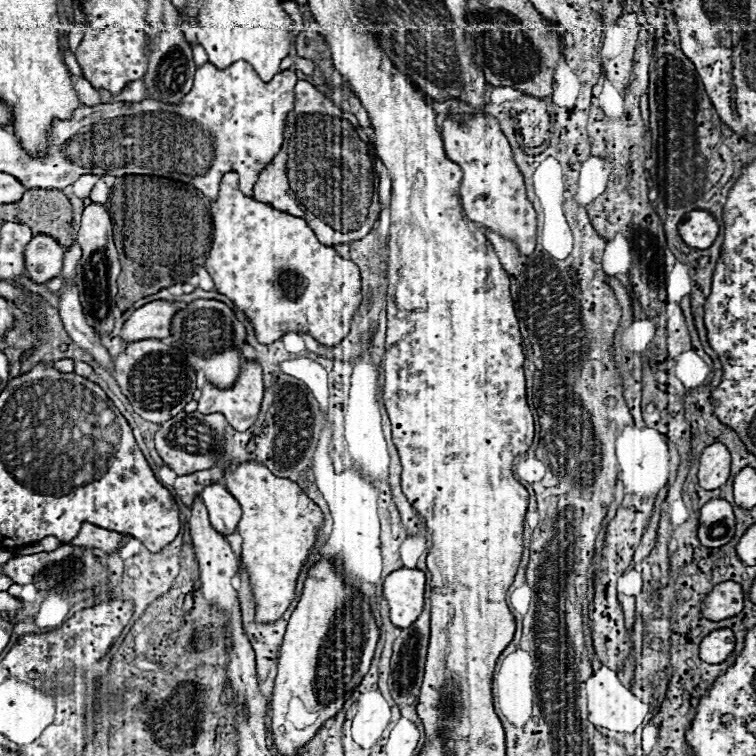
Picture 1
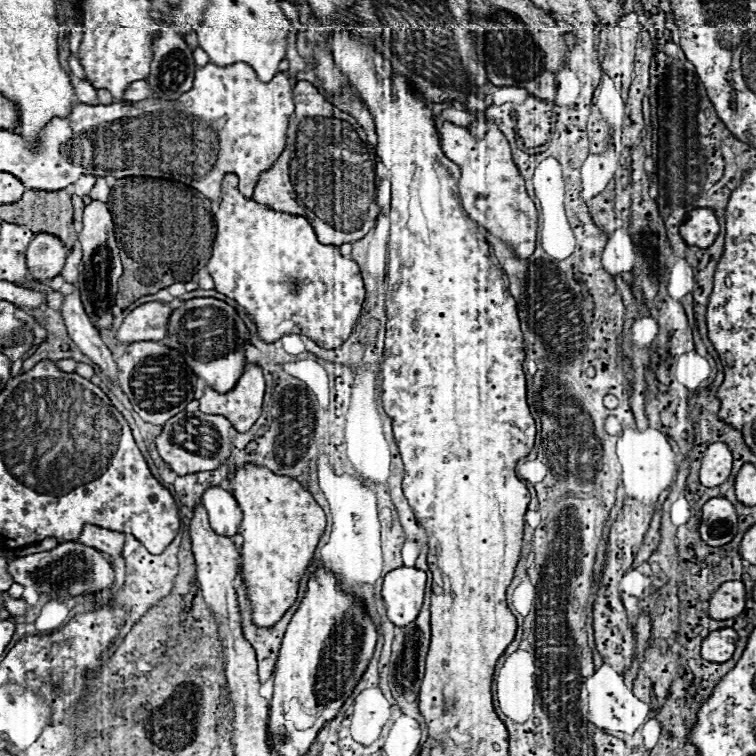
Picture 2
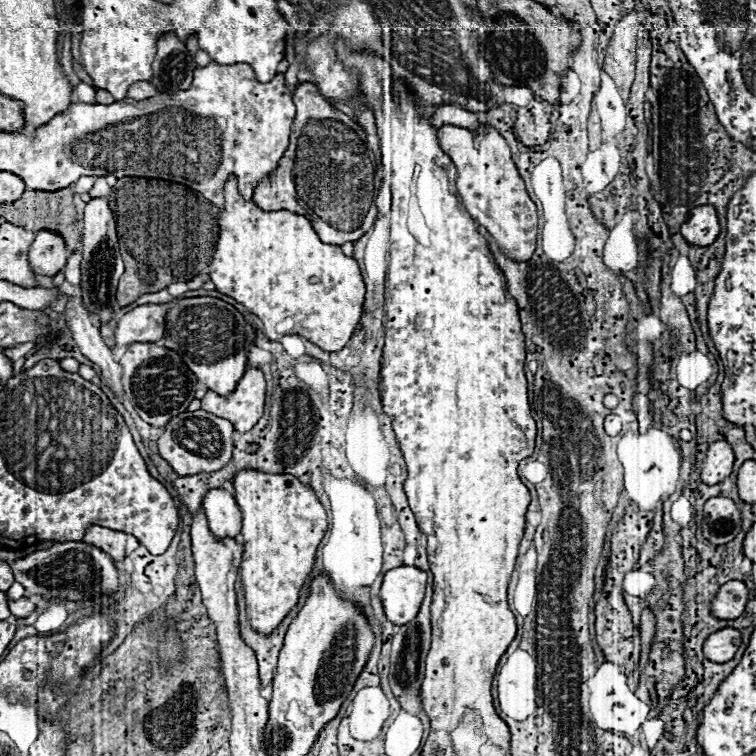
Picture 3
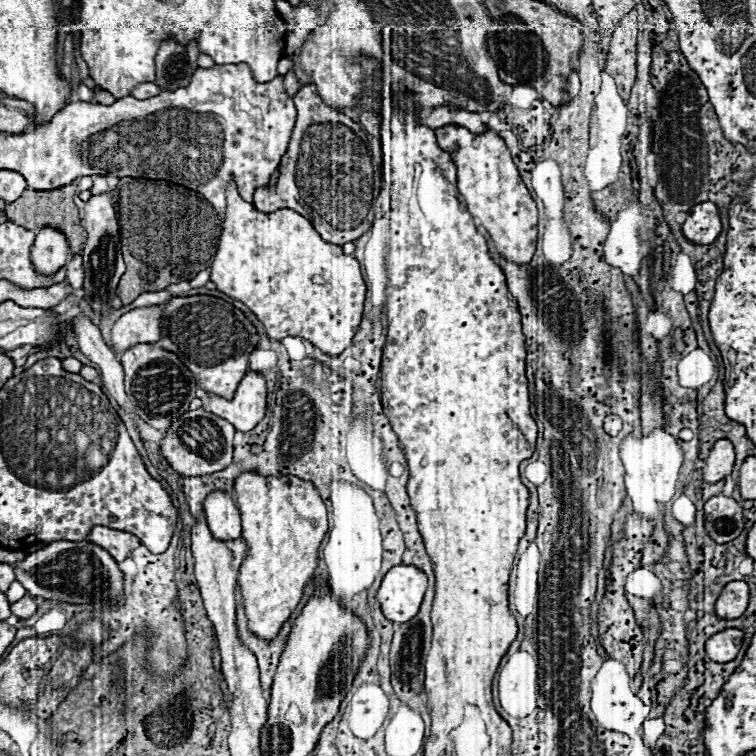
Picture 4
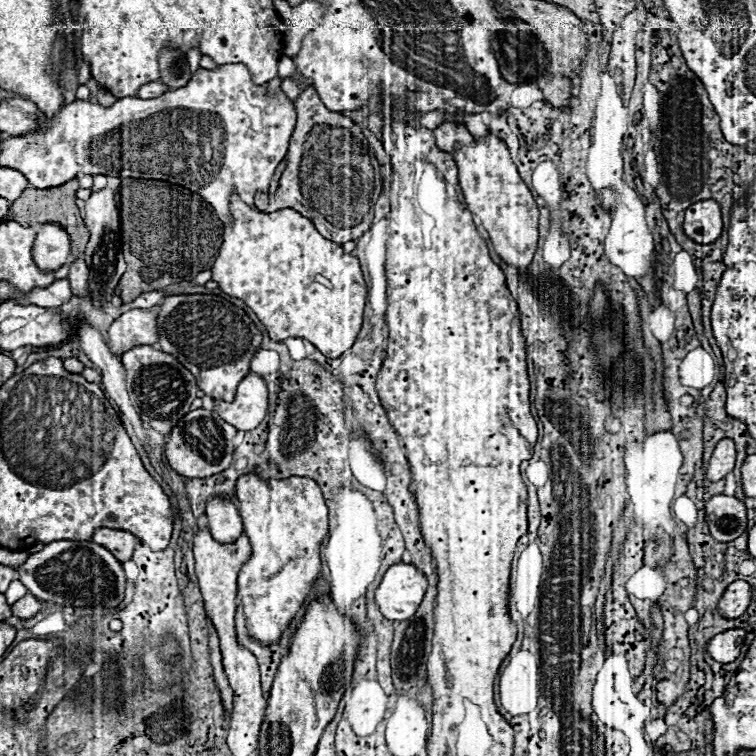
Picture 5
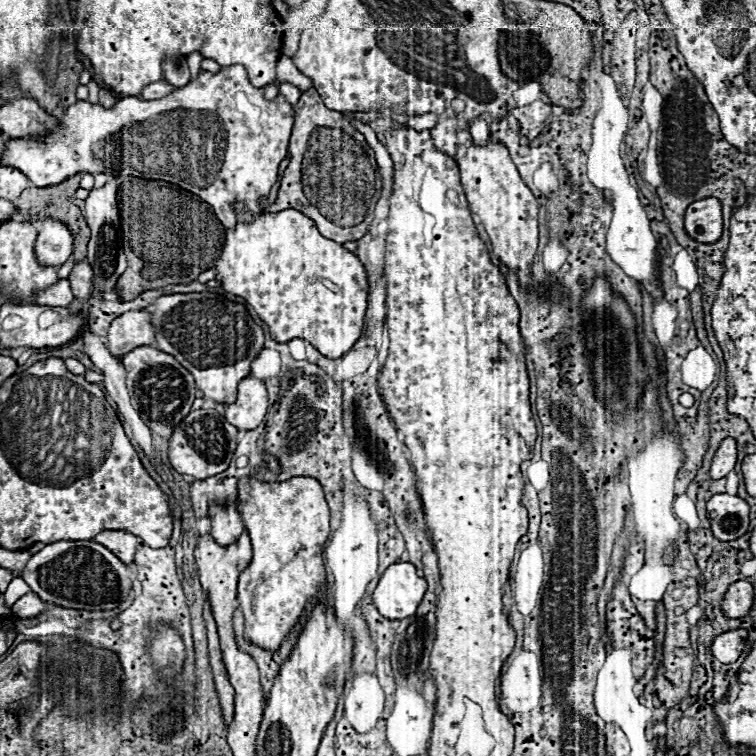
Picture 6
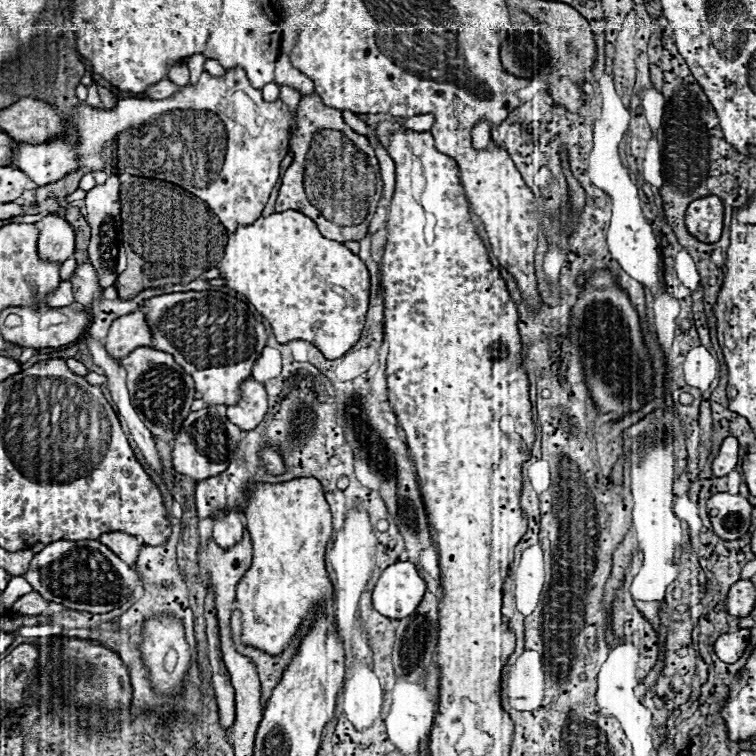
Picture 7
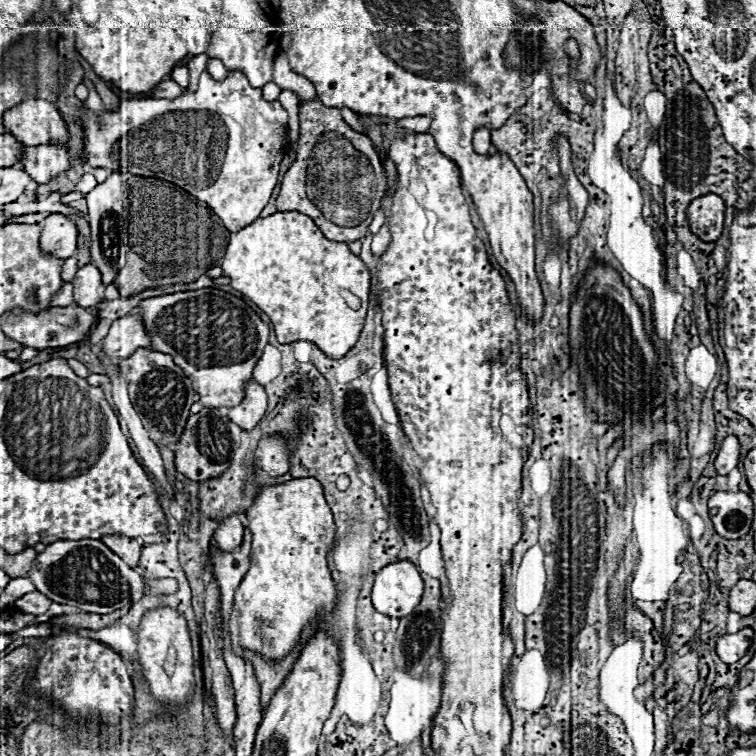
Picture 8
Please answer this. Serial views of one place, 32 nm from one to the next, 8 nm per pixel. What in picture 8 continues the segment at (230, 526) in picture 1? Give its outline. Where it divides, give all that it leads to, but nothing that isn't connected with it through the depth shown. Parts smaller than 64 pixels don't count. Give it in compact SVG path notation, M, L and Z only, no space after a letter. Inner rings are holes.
M228 516L226 520L218 522L218 526L214 530L214 540L220 550L232 552L234 548L238 548L242 544L242 534L244 534L244 526L242 526L240 518Z

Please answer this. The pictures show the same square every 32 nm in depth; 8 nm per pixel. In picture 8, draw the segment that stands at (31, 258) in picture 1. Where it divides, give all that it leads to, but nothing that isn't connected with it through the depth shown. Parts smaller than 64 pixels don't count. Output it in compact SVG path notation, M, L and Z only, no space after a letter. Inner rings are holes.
M50 214L40 222L40 226L40 248L44 254L50 254L60 260L66 260L76 254L78 230L72 220L68 220L64 214Z

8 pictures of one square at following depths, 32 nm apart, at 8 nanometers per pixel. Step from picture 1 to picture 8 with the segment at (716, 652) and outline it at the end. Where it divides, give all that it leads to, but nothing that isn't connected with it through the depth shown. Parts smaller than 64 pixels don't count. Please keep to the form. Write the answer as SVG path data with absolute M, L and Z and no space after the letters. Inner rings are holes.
M742 628L736 634L724 634L716 642L716 652L722 662L734 664L746 654L750 640L752 640L752 628Z

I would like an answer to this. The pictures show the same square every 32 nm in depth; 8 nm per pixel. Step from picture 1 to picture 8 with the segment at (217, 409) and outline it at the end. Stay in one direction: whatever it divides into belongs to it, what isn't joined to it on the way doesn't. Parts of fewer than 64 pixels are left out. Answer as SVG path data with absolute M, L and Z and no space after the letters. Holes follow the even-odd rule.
M248 382L244 386L244 400L228 410L228 418L242 430L252 430L266 414L266 392L264 386Z

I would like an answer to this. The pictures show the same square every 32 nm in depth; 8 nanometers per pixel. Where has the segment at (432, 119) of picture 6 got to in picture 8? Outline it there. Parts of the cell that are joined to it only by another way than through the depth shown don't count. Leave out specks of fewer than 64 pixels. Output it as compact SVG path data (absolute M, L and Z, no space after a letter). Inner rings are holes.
M414 116L414 118L402 118L396 124L410 132L426 132L430 128L430 122L432 122L432 118L428 118L428 116Z

